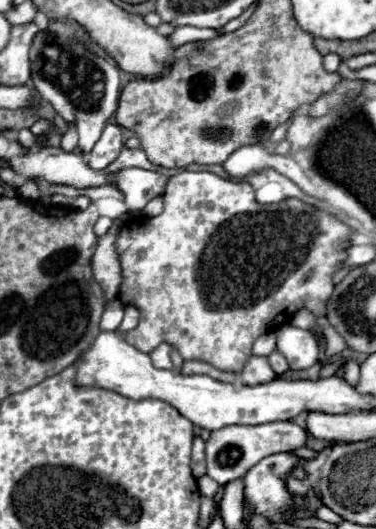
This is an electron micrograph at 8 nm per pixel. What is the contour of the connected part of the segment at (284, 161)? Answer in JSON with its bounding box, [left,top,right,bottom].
[223,144,313,194]

